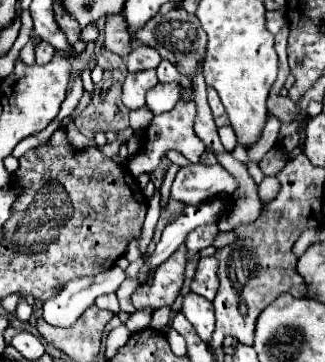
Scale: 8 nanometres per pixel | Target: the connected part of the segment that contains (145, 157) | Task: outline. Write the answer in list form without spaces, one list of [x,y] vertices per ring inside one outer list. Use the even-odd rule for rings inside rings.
[[[179,100],[177,106],[169,112],[163,112],[159,116],[153,118],[151,126],[145,130],[143,148],[139,153],[135,154],[129,162],[127,162],[127,170],[133,174],[134,177],[143,173],[151,173],[160,165],[161,159],[165,157],[167,151],[179,150],[191,164],[197,164],[201,154],[205,152],[205,144],[197,138],[197,134],[193,132],[193,118],[195,118],[195,102],[183,102]]]

